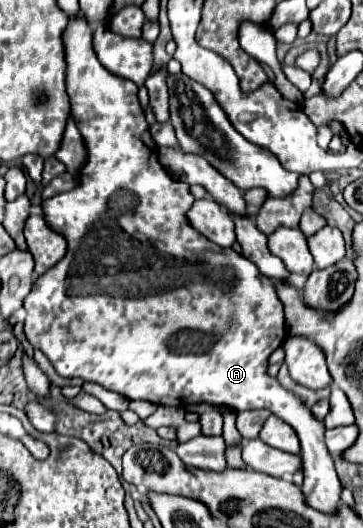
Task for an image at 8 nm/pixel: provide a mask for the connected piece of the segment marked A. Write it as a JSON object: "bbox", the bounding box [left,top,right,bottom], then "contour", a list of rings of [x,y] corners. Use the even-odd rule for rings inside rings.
{"bbox":[24,17,342,511],"contour":[[[80,17],[70,21],[66,31],[64,31],[64,47],[66,47],[66,63],[68,63],[68,73],[66,73],[66,87],[68,87],[68,95],[70,95],[70,103],[72,103],[72,113],[74,113],[74,119],[76,119],[76,125],[80,129],[80,135],[84,139],[84,145],[86,145],[86,163],[80,171],[80,183],[68,191],[68,193],[58,193],[50,199],[44,199],[42,201],[42,209],[44,209],[44,221],[48,227],[52,227],[56,233],[60,233],[66,241],[68,241],[68,251],[66,251],[66,257],[62,257],[52,269],[48,269],[44,275],[40,275],[36,281],[34,281],[34,287],[28,295],[28,323],[24,323],[24,331],[26,331],[26,337],[28,341],[38,347],[52,363],[52,367],[58,371],[58,375],[62,377],[80,377],[84,381],[92,381],[92,383],[98,383],[110,391],[116,391],[128,399],[144,399],[144,401],[150,401],[154,405],[174,405],[174,407],[180,407],[180,405],[192,405],[192,403],[178,403],[180,399],[202,399],[202,403],[210,403],[210,405],[220,405],[220,407],[230,407],[234,411],[250,411],[250,409],[270,409],[276,417],[284,419],[288,425],[292,425],[292,429],[296,431],[298,439],[300,439],[300,445],[302,445],[302,465],[304,465],[304,485],[302,485],[302,491],[308,499],[308,503],[314,507],[314,509],[320,509],[320,511],[336,511],[336,507],[340,505],[340,491],[342,491],[342,485],[338,481],[338,475],[336,475],[336,469],[334,469],[334,461],[332,461],[332,455],[330,451],[326,449],[326,441],[324,441],[324,433],[326,433],[326,427],[320,419],[316,419],[310,411],[310,407],[304,405],[304,401],[294,395],[292,391],[284,389],[276,377],[268,375],[268,359],[270,355],[284,343],[286,339],[286,321],[284,321],[284,311],[282,311],[282,303],[278,301],[278,295],[276,295],[276,289],[272,285],[270,279],[266,279],[258,267],[248,261],[244,255],[236,253],[232,247],[228,247],[228,261],[222,261],[220,265],[220,257],[226,255],[224,249],[220,247],[220,251],[212,251],[212,249],[206,249],[206,247],[216,247],[214,243],[206,243],[206,237],[204,239],[198,239],[198,247],[194,247],[194,251],[190,251],[190,255],[186,255],[186,237],[202,237],[198,231],[194,231],[190,227],[190,223],[186,223],[186,211],[192,207],[194,203],[194,197],[190,193],[190,185],[184,183],[184,181],[176,181],[160,163],[158,163],[158,147],[154,143],[154,139],[150,137],[150,131],[148,131],[148,123],[146,123],[146,117],[144,117],[144,109],[140,107],[140,101],[138,101],[138,87],[130,81],[130,79],[122,79],[118,75],[112,75],[110,71],[106,71],[100,63],[98,63],[98,57],[92,49],[92,27],[82,21]],[[138,239],[146,239],[146,243],[154,243],[154,247],[158,247],[160,253],[166,253],[166,255],[156,255],[154,247],[138,241]],[[76,281],[80,283],[78,289],[82,289],[86,295],[74,295],[76,291]]]}

